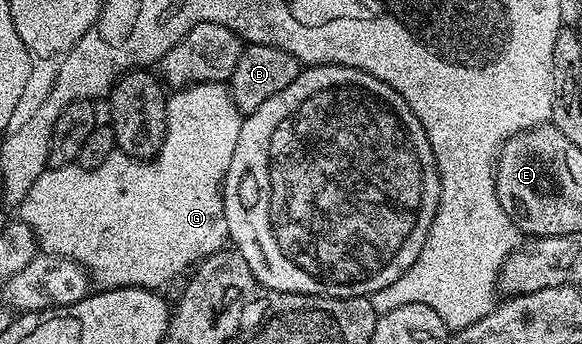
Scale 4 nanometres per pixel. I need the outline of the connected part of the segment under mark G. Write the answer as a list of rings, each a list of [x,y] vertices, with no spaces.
[[[205,83],[204,85],[188,85],[185,89],[174,90],[167,99],[167,133],[163,137],[163,145],[159,152],[150,159],[131,157],[128,153],[116,151],[101,163],[101,167],[80,172],[79,181],[72,185],[46,185],[40,183],[29,187],[29,195],[17,206],[18,220],[28,225],[33,231],[38,248],[44,253],[53,253],[60,257],[73,259],[83,266],[93,278],[100,290],[124,289],[125,287],[141,287],[142,289],[162,290],[166,281],[171,281],[181,273],[186,274],[192,267],[198,266],[205,255],[222,250],[228,244],[227,220],[223,210],[223,180],[229,171],[229,163],[233,159],[233,151],[237,147],[237,135],[241,135],[243,117],[235,100],[231,98],[228,86],[223,83]]]

